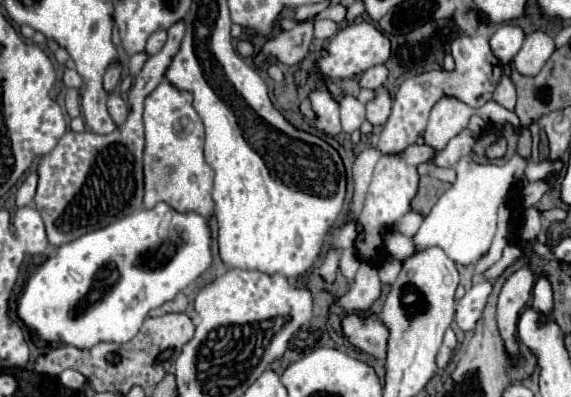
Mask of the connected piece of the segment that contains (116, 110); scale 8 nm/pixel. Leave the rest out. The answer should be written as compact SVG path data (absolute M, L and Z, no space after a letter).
M110 95L108 97L108 113L114 119L116 125L122 125L126 121L128 115L128 105L124 103L124 99L120 95Z

